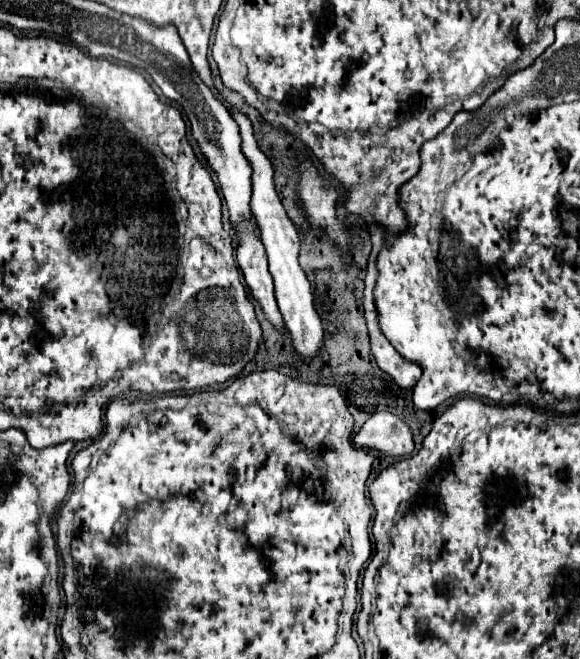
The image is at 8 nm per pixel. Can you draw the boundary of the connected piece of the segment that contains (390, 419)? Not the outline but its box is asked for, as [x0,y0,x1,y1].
[351,412,415,456]

